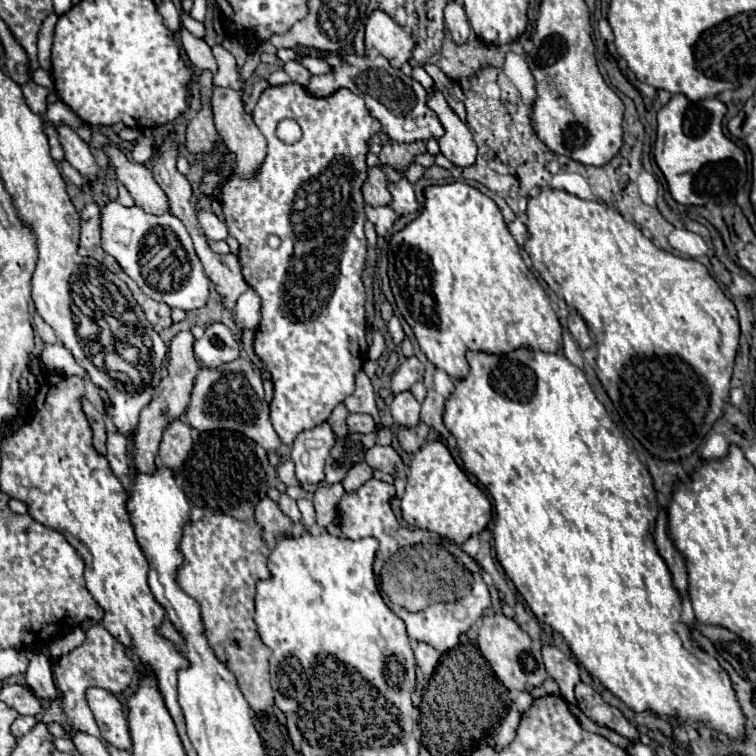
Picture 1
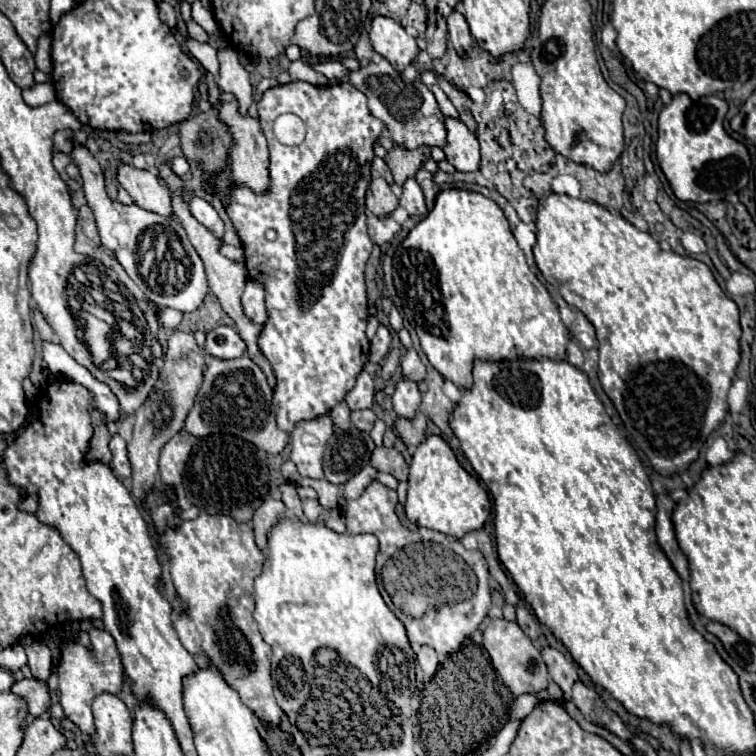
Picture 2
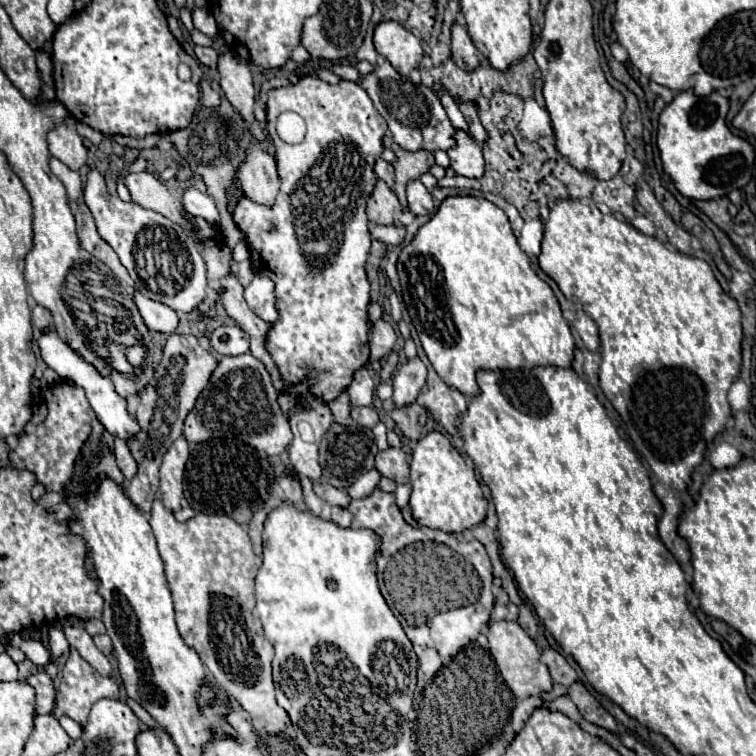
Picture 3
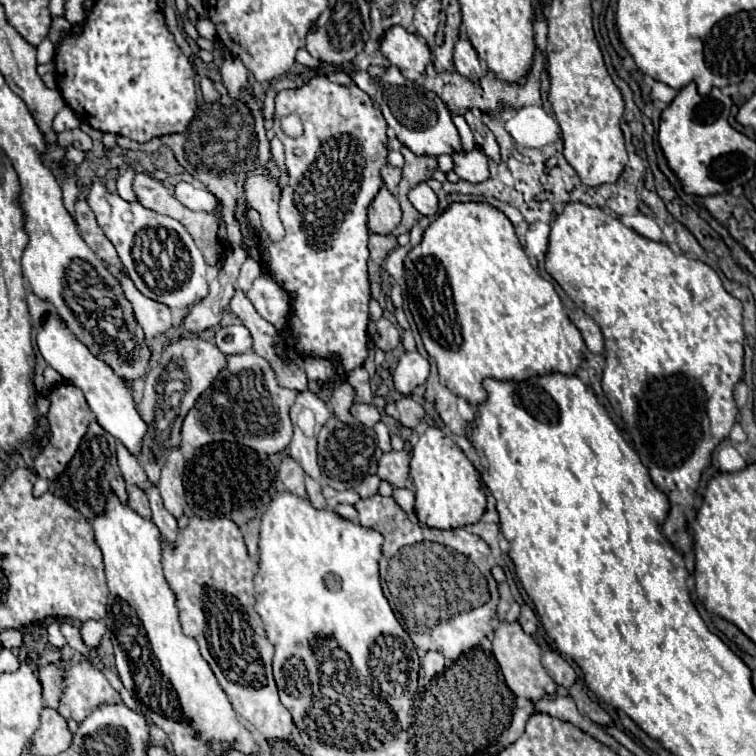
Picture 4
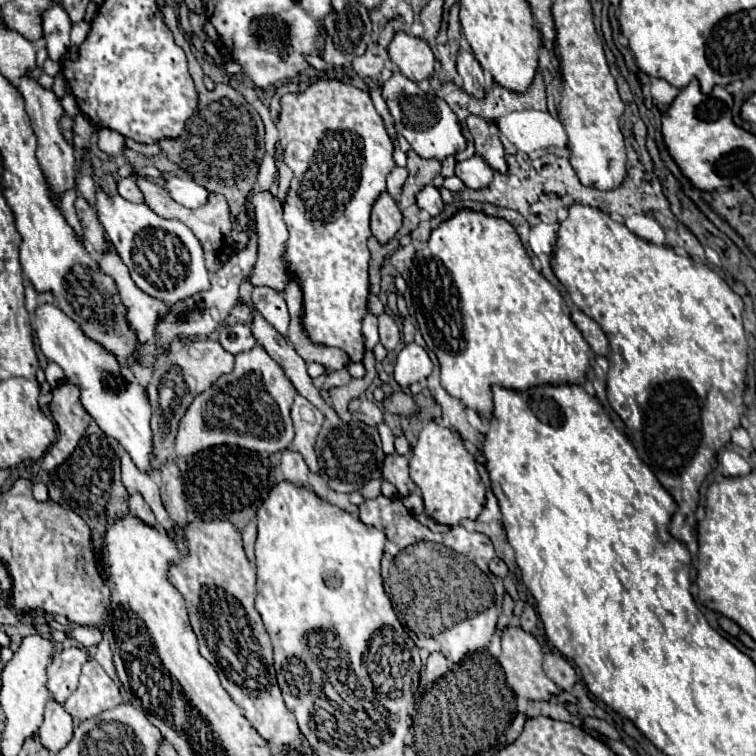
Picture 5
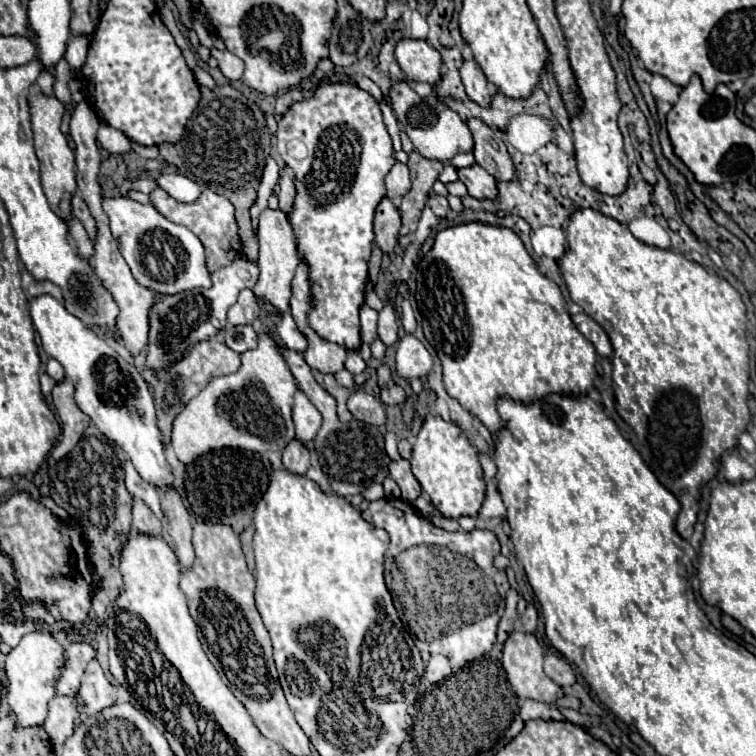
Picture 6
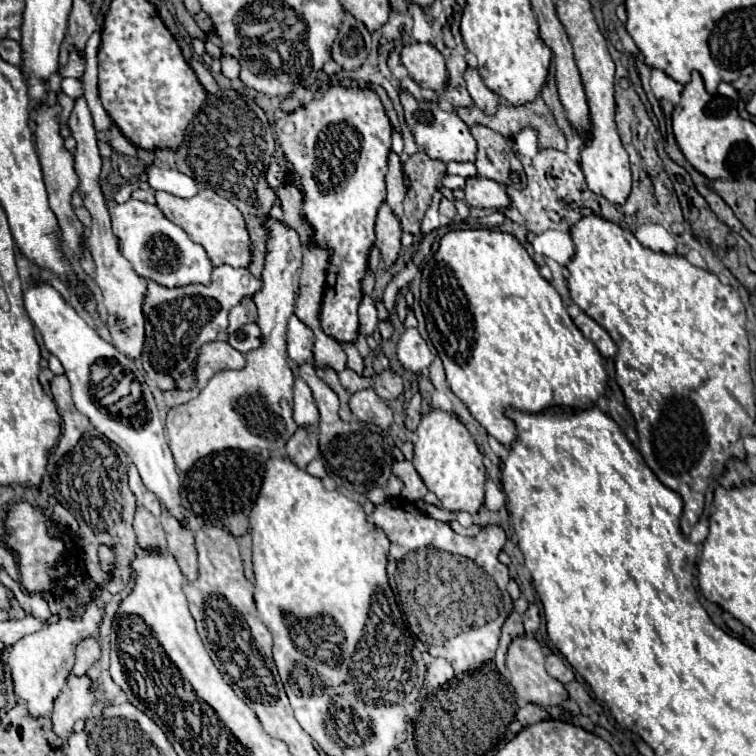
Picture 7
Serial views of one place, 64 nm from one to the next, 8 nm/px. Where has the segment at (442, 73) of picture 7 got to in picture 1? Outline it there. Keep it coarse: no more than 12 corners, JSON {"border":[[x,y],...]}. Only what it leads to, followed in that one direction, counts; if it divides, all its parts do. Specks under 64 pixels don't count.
{"border":[[380,10],[364,42],[394,68],[408,62],[412,36]]}

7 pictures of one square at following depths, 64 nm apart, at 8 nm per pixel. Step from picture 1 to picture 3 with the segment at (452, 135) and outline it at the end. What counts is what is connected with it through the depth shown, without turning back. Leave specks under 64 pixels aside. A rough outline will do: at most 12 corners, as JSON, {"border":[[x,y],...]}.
{"border":[[464,130],[454,134],[448,150],[456,174],[478,178],[484,174],[480,144]]}

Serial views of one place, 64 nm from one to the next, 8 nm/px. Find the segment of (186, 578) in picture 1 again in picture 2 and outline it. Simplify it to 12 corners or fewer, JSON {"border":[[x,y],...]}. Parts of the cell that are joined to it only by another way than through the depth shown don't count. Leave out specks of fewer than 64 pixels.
{"border":[[224,514],[160,542],[182,646],[264,724],[284,714],[254,612],[264,552]]}

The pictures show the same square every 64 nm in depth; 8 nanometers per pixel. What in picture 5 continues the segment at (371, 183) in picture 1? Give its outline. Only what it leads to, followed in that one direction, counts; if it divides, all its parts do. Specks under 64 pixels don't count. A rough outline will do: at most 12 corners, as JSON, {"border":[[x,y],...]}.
{"border":[[382,192],[370,214],[372,234],[382,244],[400,230],[402,212]]}

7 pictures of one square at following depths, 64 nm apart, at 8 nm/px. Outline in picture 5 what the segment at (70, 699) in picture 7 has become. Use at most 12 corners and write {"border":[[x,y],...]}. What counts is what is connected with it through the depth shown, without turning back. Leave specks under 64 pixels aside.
{"border":[[50,700],[40,744],[58,754],[72,740],[72,716]]}

